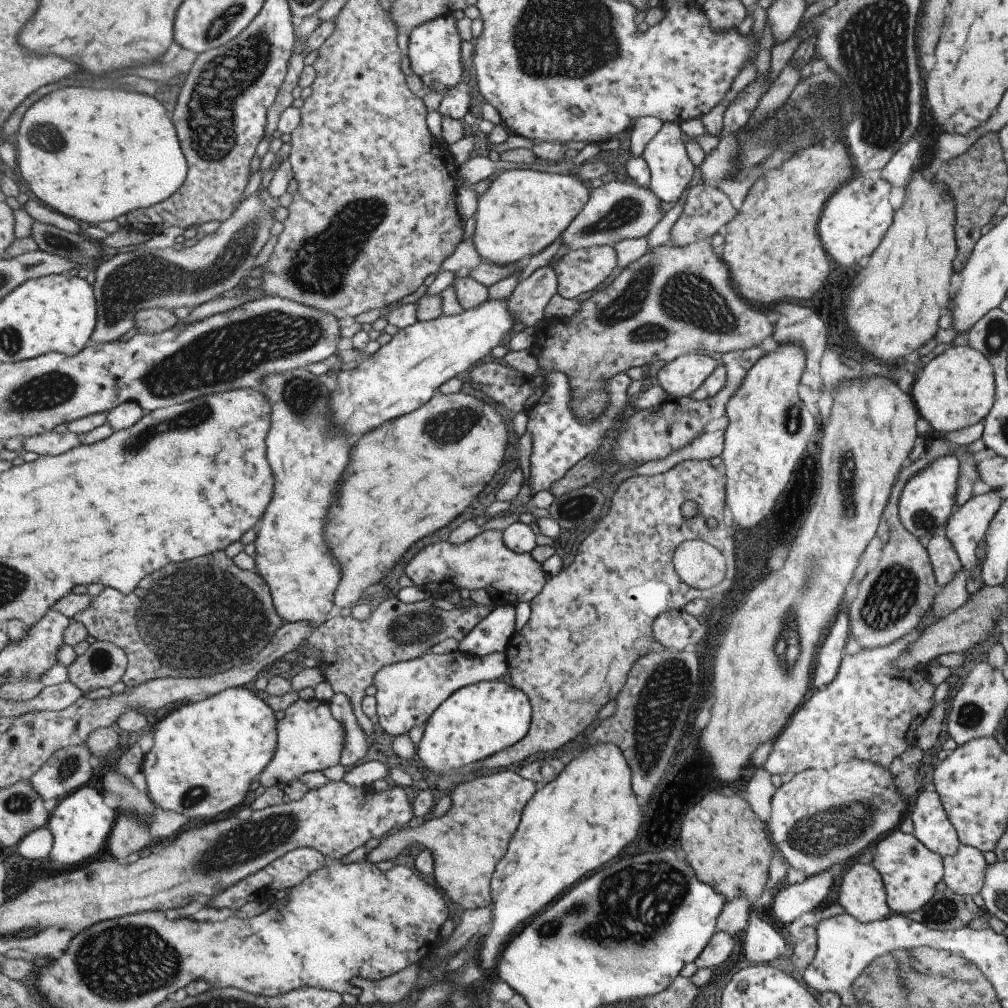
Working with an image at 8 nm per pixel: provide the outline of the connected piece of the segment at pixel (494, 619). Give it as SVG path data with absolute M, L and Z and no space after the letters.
M513 604L499 606L491 610L489 616L477 628L473 628L469 636L463 638L463 642L459 642L459 650L475 658L505 654L511 646L511 638L517 634L515 628Z

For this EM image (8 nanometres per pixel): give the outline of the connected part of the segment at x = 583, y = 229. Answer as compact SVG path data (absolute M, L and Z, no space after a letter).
M609 182L609 184L601 184L597 188L591 190L591 200L587 200L585 208L581 210L581 214L573 220L571 228L567 228L567 232L563 232L563 244L569 246L569 250L579 250L579 248L591 248L591 246L615 246L623 240L641 240L647 238L651 234L651 230L661 222L661 218L665 216L665 212L661 210L661 198L651 192L649 188L637 186L637 184L629 184L629 182Z

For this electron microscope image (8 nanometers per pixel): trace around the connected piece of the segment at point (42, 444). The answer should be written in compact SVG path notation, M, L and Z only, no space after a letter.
M67 430L65 434L43 434L43 436L37 436L37 438L29 438L25 440L25 450L27 452L35 452L39 456L61 456L61 454L67 454L75 448L81 448L83 436Z

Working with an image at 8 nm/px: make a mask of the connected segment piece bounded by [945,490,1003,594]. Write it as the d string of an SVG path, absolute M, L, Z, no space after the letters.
M989 490L989 492L981 494L981 496L973 496L973 498L969 498L963 506L955 508L955 512L951 514L951 518L949 518L947 524L945 524L945 536L947 536L947 540L953 544L957 556L959 556L959 562L961 562L963 570L965 570L967 576L969 576L969 580L967 580L967 590L969 590L969 594L973 594L973 592L977 592L977 590L983 588L981 564L979 564L979 560L975 558L975 548L977 548L977 544L983 540L983 536L987 536L987 528L989 528L993 516L997 514L1001 502L1003 502L1003 500L1001 500L993 490Z

